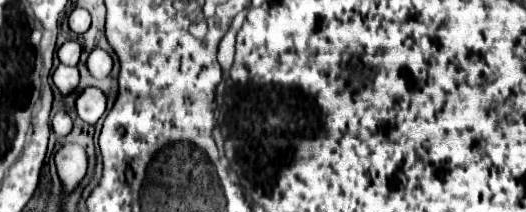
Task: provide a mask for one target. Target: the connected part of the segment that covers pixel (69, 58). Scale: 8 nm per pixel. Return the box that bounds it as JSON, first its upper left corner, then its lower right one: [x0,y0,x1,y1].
[57,40,81,66]

